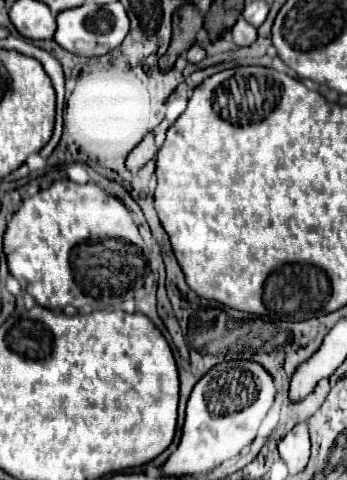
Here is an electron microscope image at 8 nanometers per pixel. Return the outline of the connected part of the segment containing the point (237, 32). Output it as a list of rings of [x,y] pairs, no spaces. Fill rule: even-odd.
[[[239,17],[239,21],[235,23],[235,27],[231,29],[233,33],[233,41],[239,45],[239,47],[247,47],[247,45],[253,45],[255,39],[257,39],[257,29],[243,17]]]

